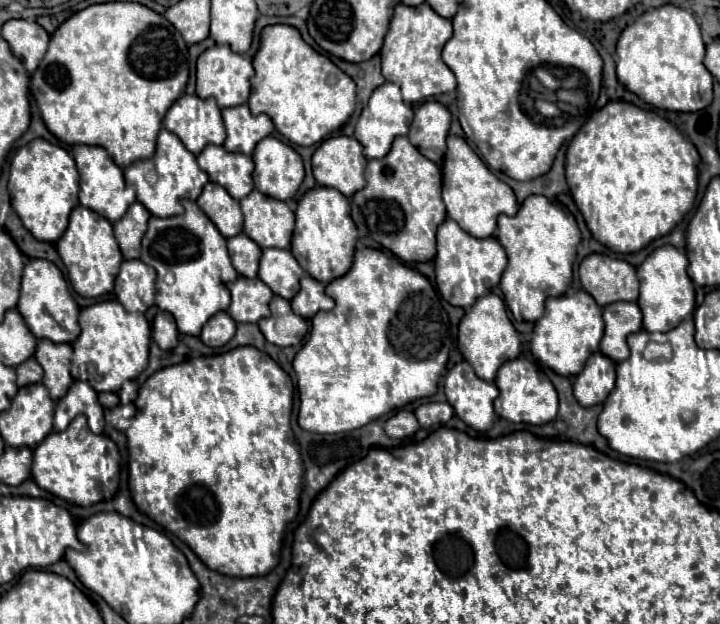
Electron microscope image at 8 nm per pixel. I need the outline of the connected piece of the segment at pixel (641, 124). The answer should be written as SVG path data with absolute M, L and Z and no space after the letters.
M608 102L604 108L600 108L584 126L582 130L574 136L574 140L570 142L566 150L566 181L570 186L570 192L572 192L572 198L576 206L580 208L584 220L586 220L586 226L590 228L592 236L602 242L604 246L608 246L612 252L618 252L618 254L632 254L632 252L638 252L642 250L644 246L648 246L654 238L658 236L666 236L694 206L694 198L696 198L696 190L698 190L698 170L696 170L696 164L700 162L700 156L694 148L692 142L688 142L678 130L676 126L672 126L668 120L664 120L662 116L658 116L656 112L652 110L642 110L634 104L628 104L628 102Z

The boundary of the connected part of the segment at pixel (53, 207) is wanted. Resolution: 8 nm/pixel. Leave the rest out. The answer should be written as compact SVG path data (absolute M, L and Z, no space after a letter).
M36 138L28 142L22 148L17 149L12 156L8 180L8 192L12 198L12 208L20 216L24 228L40 242L58 242L58 238L64 234L68 226L68 216L74 206L80 204L80 172L76 170L76 162L72 158L72 151L68 152L56 144L50 144L48 140Z

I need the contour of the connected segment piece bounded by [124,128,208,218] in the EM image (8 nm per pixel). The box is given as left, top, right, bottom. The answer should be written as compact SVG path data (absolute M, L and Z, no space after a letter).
M162 128L158 134L154 156L138 160L132 166L124 168L124 178L126 184L136 188L138 202L142 202L142 206L146 206L146 210L158 218L182 214L182 200L196 200L208 182L208 176L204 170L200 170L196 156L190 150L186 150L180 138L168 132L166 128Z

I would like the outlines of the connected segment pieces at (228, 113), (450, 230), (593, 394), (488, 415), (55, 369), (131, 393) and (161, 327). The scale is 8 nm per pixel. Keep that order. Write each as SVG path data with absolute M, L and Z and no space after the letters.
M246 104L224 108L222 118L228 132L224 148L230 152L240 152L250 156L256 144L274 132L272 120L266 114L252 116Z
M450 218L444 224L440 224L436 238L438 238L438 254L434 258L436 286L444 300L448 300L452 306L470 308L476 302L476 298L488 294L492 288L498 286L508 258L496 238L474 238L466 234Z
M594 352L584 370L574 378L574 396L582 406L602 404L614 390L616 364L602 352Z
M460 362L448 370L444 376L444 392L456 416L472 430L486 432L492 428L496 420L492 402L498 398L498 388L478 378L468 362Z
M38 340L38 348L34 358L44 368L42 384L48 388L50 398L54 402L66 394L72 384L70 376L70 360L72 360L72 346L70 344L56 344L50 340Z
M132 380L126 382L126 384L122 386L122 390L120 390L120 400L122 400L122 404L134 402L136 396L138 396L138 386L136 386L136 382L132 382Z
M166 312L156 314L152 338L162 350L174 350L178 346L178 328L170 314L166 314Z

